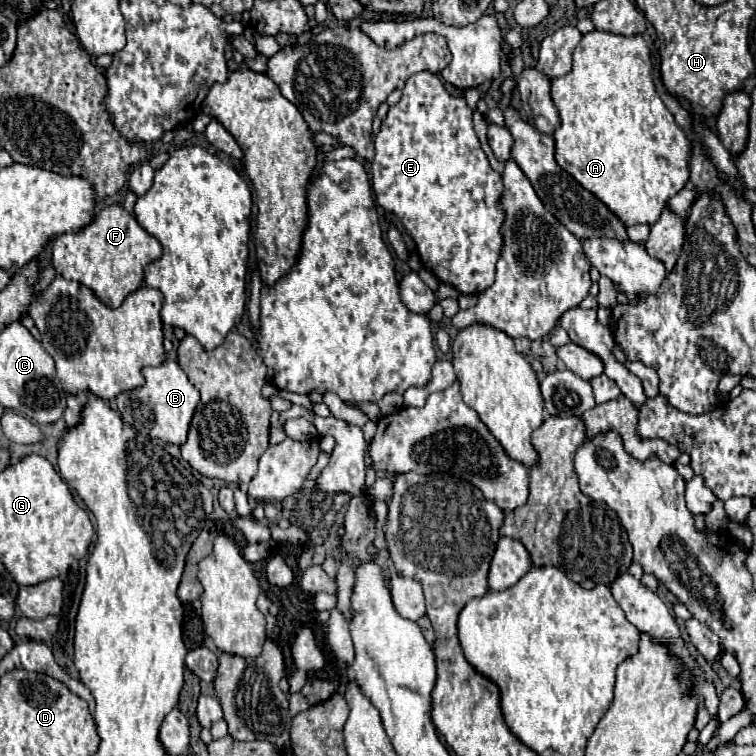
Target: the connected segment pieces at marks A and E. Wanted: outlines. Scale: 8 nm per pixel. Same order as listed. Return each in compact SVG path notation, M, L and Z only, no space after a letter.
M592 31L582 37L578 47L574 49L574 65L568 75L552 79L552 101L560 111L562 125L554 131L554 141L556 141L556 161L562 169L566 169L584 189L590 189L604 205L608 205L610 211L618 213L618 217L626 225L638 225L638 223L648 223L654 225L660 219L662 209L668 205L668 201L684 189L686 181L690 179L690 139L682 127L676 125L674 115L666 109L662 103L654 83L652 83L652 59L650 59L650 45L642 35L634 37L624 37L624 35L614 35L614 33L604 33L604 31Z
M430 71L416 73L406 81L400 103L390 107L382 121L382 129L374 137L374 147L372 189L376 201L388 213L398 215L404 229L414 239L424 267L460 293L478 295L488 289L494 283L494 265L498 261L498 249L502 247L502 237L498 233L502 209L498 209L498 197L502 197L504 185L480 147L472 127L472 111L466 101L450 95L438 75Z

